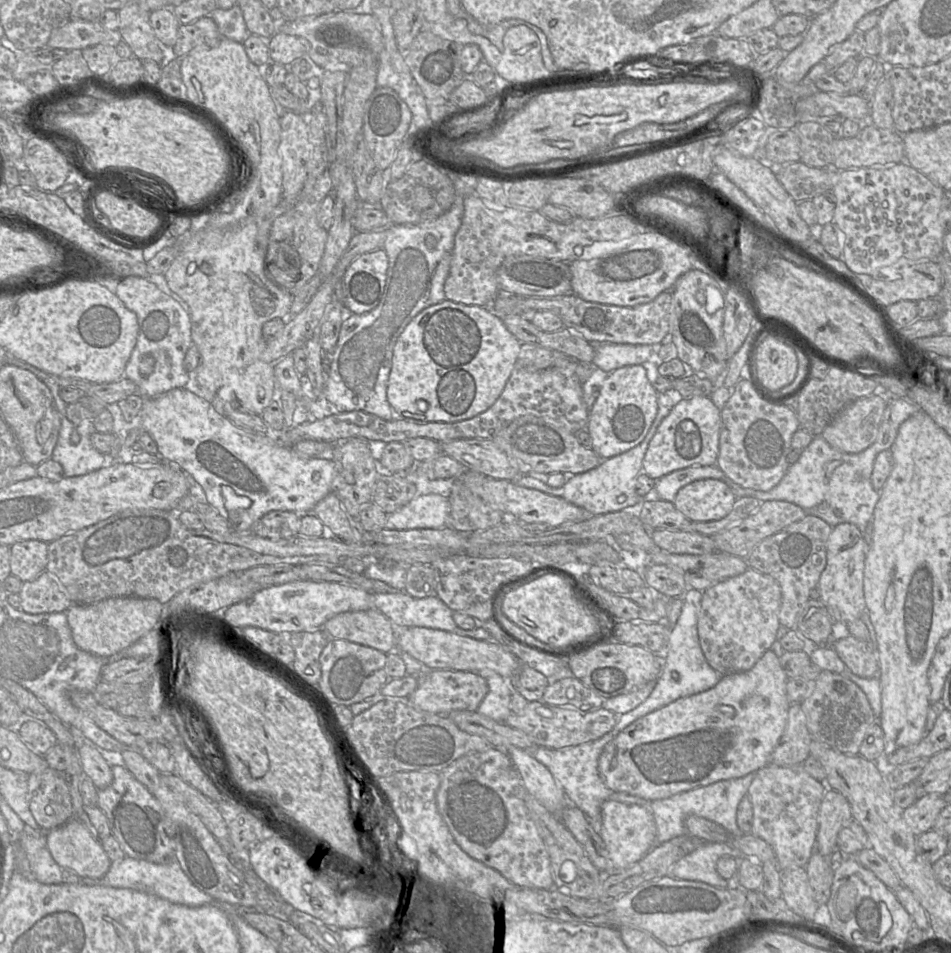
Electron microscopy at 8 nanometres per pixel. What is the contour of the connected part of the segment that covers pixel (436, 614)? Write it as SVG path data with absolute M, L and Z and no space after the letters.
M391 591L388 593L372 594L371 597L373 608L385 615L397 629L424 627L444 630L480 641L493 640L491 634L482 625L478 625L473 630L459 628L453 619L453 611L437 596L414 598L404 591Z

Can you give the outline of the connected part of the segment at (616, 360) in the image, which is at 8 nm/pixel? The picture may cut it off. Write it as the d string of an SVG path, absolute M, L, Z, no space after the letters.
M601 343L593 344L595 355L592 362L594 368L599 368L606 373L637 364L645 364L657 358L657 346L659 345L632 345Z

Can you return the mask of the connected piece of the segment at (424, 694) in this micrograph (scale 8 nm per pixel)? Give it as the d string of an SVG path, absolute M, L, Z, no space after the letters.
M437 669L416 678L418 687L407 700L419 710L434 714L447 714L458 710L477 711L489 689L486 679L472 671Z

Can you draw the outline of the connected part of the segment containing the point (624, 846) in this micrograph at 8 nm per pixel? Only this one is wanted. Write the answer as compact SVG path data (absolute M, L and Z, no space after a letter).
M607 800L602 805L599 834L615 869L624 870L641 860L656 846L656 824L651 810L643 805Z

